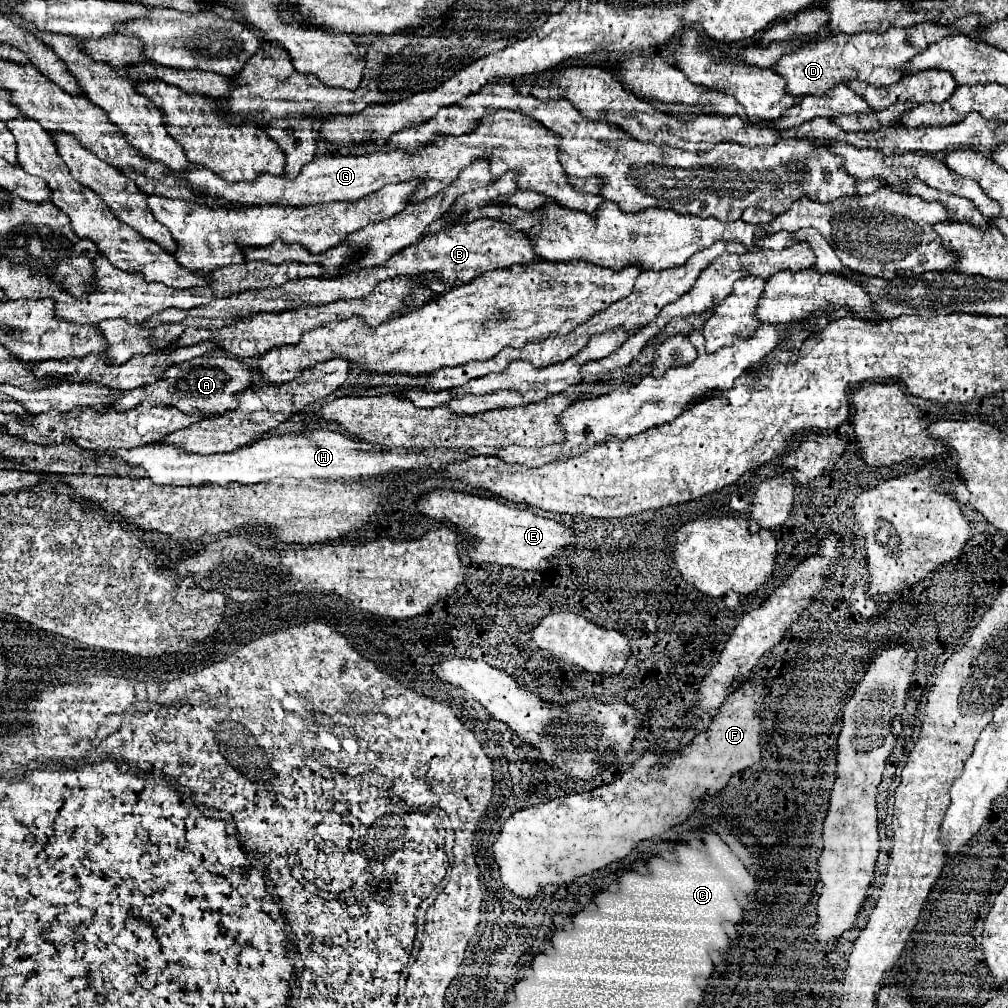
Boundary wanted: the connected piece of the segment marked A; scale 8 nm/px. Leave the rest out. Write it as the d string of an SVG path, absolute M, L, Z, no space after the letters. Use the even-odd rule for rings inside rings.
M206 354L194 360L188 360L186 364L170 366L164 372L162 380L148 384L146 388L134 388L130 392L118 392L118 390L110 390L110 392L118 396L118 404L114 404L114 410L130 410L142 404L144 400L156 400L166 406L174 406L186 414L202 412L202 416L210 416L210 414L224 414L228 410L234 410L236 408L234 394L252 386L252 382L254 382L252 370L242 360L230 358L230 356Z

